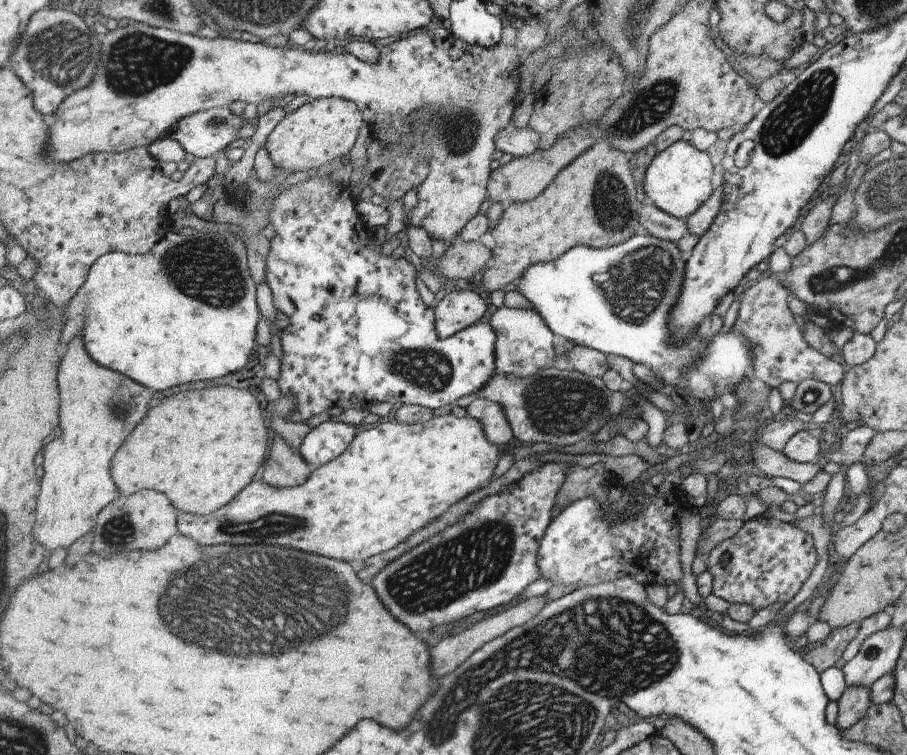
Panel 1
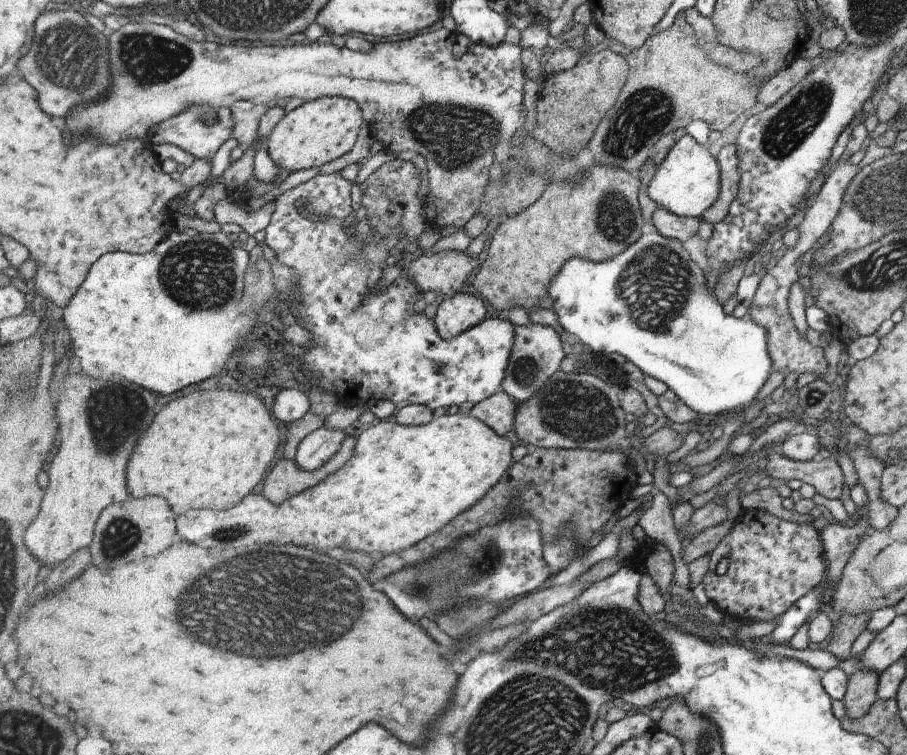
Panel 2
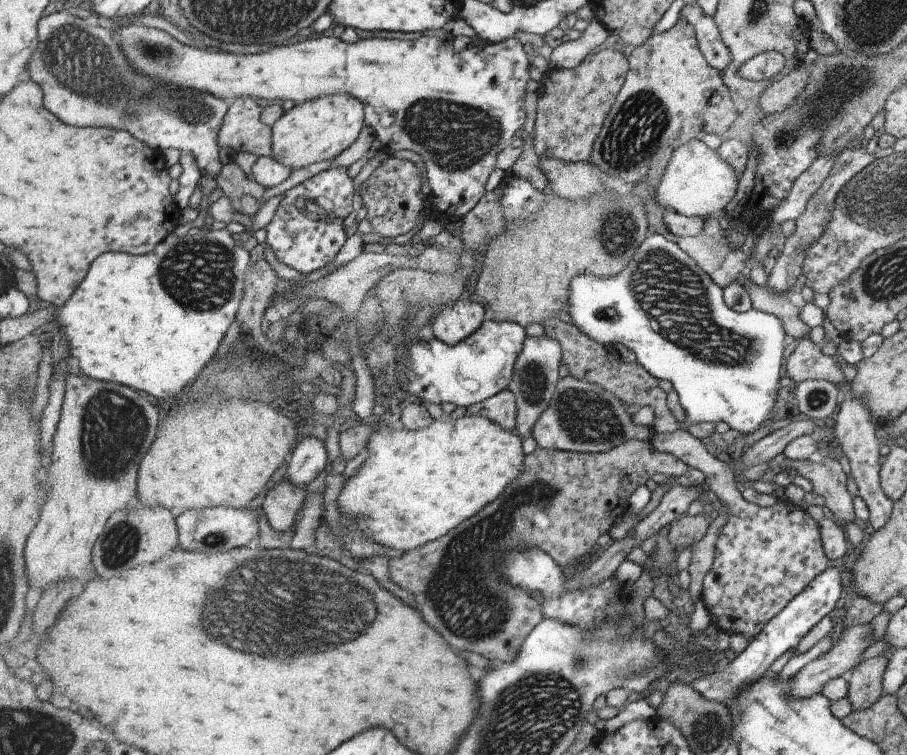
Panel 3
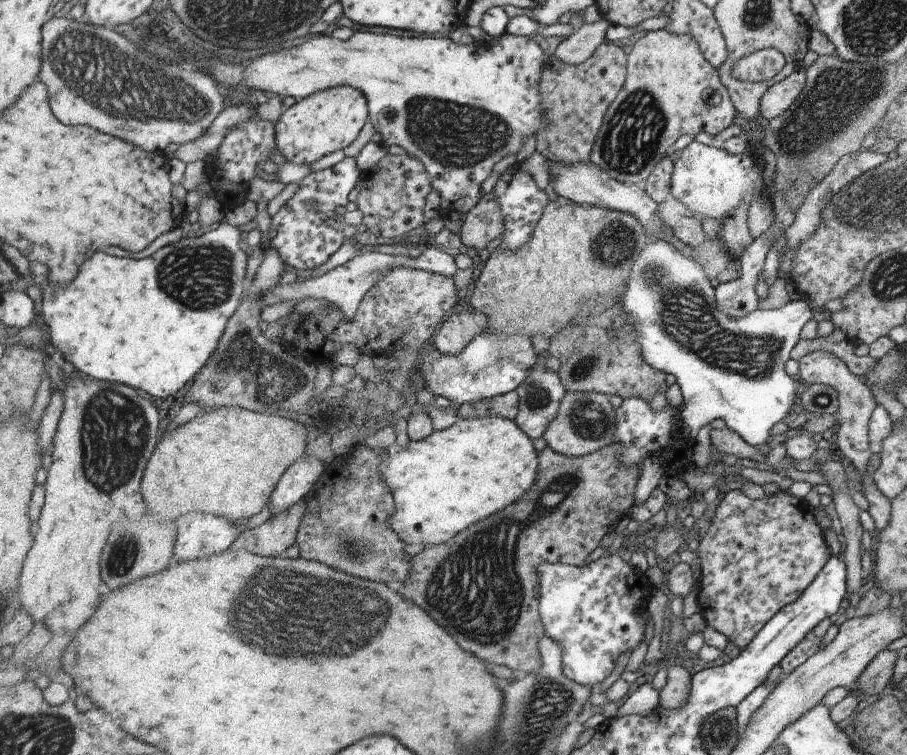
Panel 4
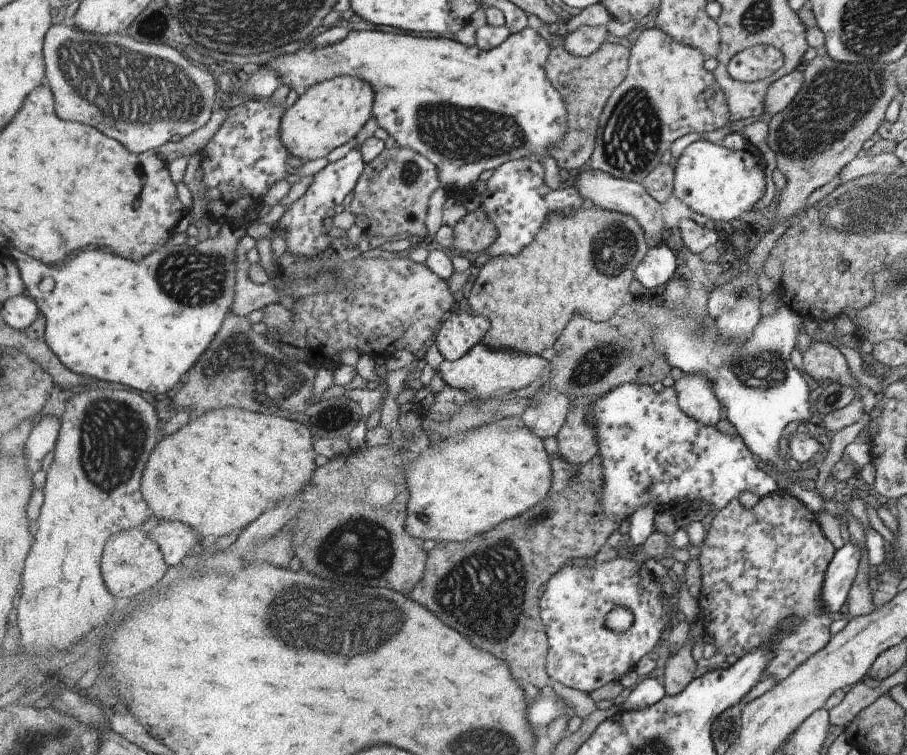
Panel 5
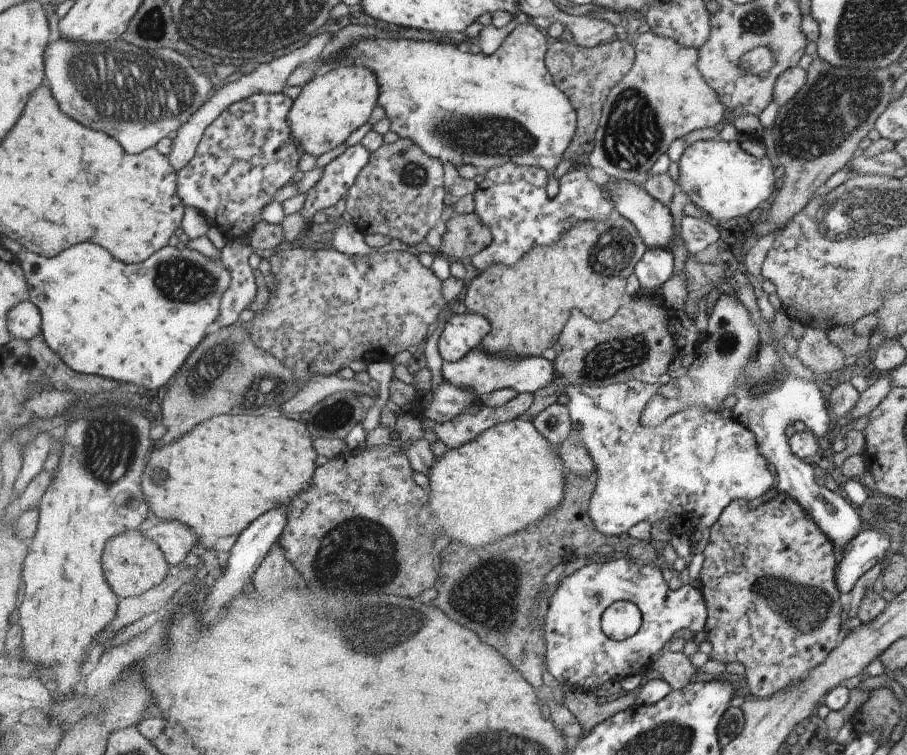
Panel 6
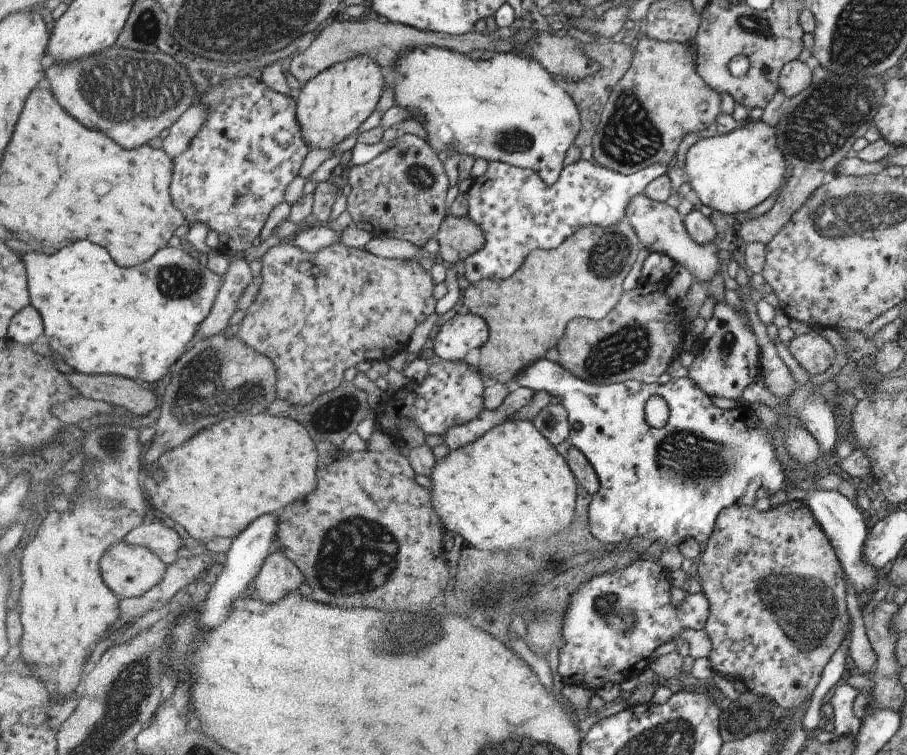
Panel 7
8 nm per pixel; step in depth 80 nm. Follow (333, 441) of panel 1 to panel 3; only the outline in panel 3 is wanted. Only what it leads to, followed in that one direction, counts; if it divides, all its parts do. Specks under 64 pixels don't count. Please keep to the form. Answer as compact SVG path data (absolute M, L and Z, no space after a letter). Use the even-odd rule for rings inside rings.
M317 436L305 437L295 448L295 456L287 470L287 476L293 480L303 480L305 485L317 478L327 466L327 448L325 441Z

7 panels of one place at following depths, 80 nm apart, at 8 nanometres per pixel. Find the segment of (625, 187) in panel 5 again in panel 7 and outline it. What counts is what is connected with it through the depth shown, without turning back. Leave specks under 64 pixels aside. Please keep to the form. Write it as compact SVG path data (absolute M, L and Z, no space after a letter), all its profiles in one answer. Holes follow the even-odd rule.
M643 193L635 196L635 200L631 200L630 211L627 212L627 215L627 220L638 234L642 245L647 249L671 256L671 260L675 260L675 264L686 268L691 275L695 274L698 280L709 282L710 278L713 278L717 271L719 272L717 246L714 242L709 242L709 244L697 242L685 226L685 216L677 212L674 203L655 202Z

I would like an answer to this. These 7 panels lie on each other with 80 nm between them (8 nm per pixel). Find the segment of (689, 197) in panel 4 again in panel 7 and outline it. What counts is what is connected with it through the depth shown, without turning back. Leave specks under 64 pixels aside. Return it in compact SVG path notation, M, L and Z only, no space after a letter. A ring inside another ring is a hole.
M747 119L729 134L697 141L686 154L683 170L701 203L727 216L746 213L782 187L787 177L787 160L779 150L774 128Z

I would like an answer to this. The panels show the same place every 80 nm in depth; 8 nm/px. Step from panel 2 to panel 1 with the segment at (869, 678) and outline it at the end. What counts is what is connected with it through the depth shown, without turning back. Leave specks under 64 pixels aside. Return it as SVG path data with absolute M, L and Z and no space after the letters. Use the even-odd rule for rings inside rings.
M847 687L836 703L838 709L834 725L839 731L845 733L846 728L855 724L870 707L868 688Z

